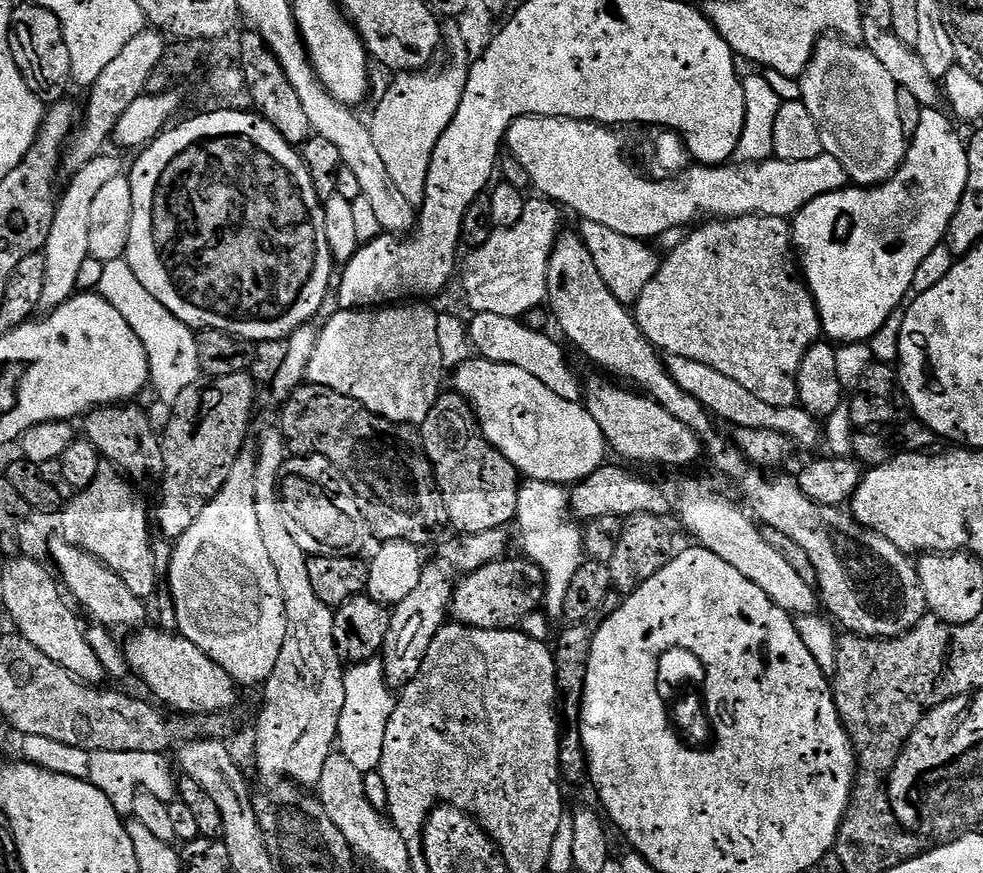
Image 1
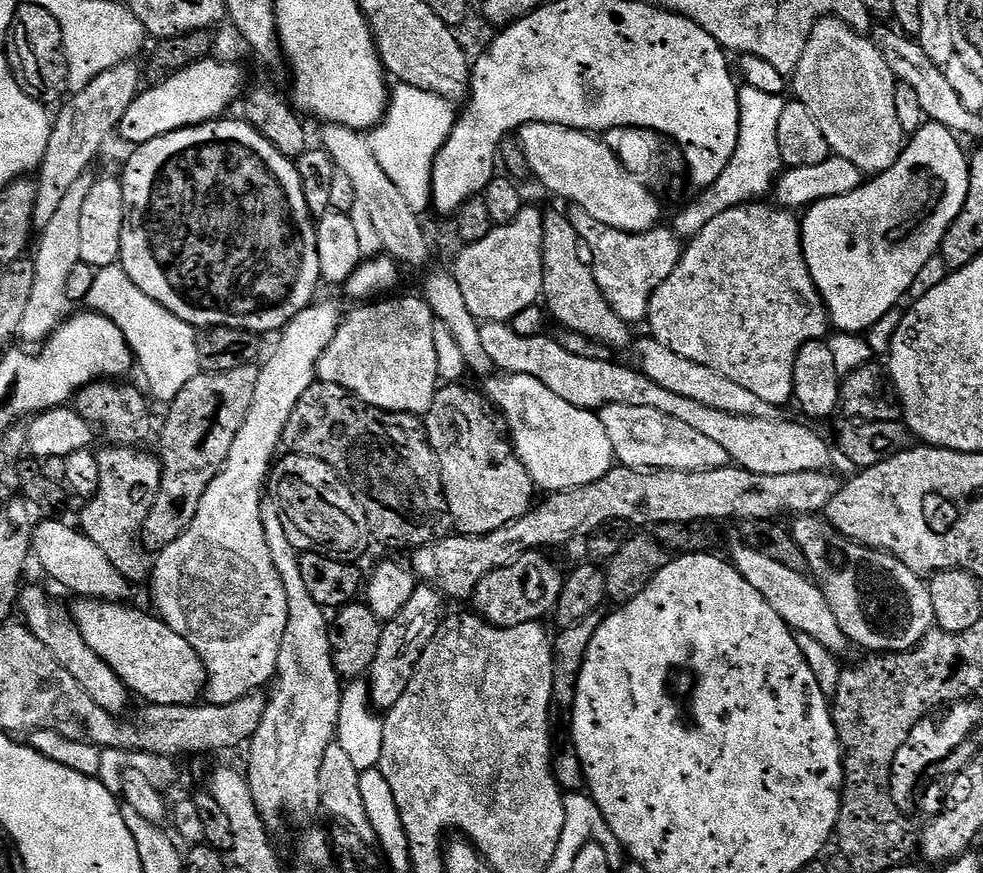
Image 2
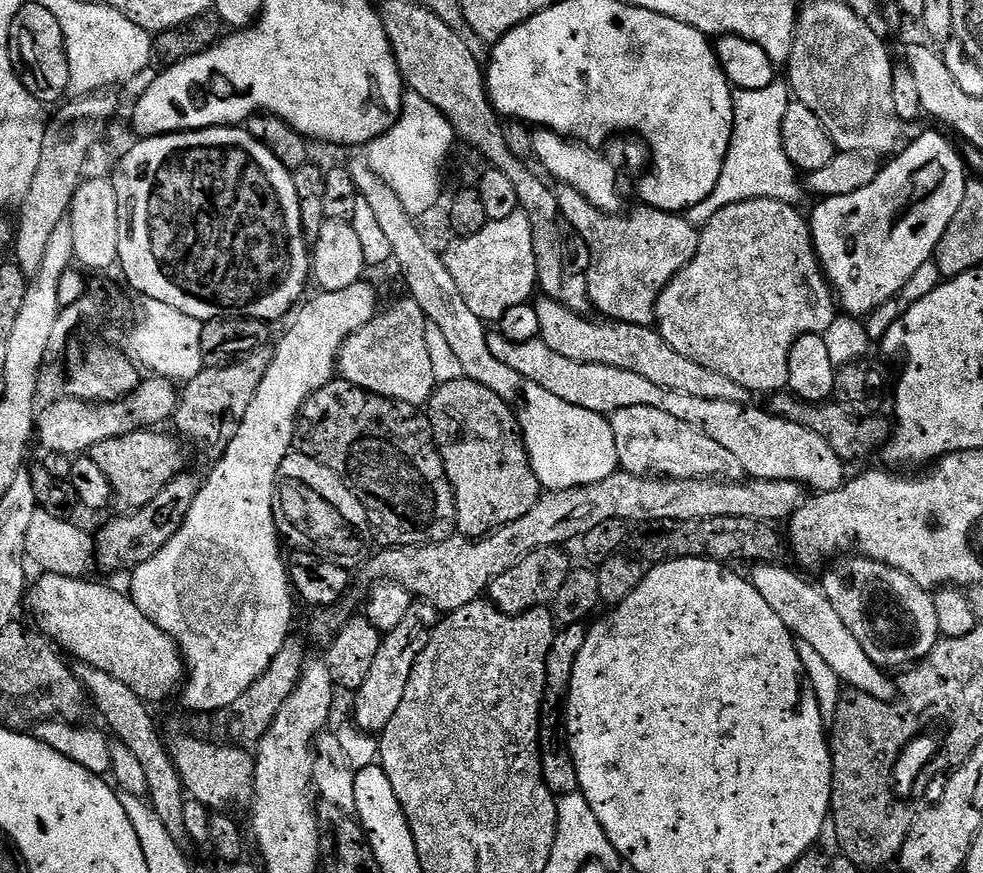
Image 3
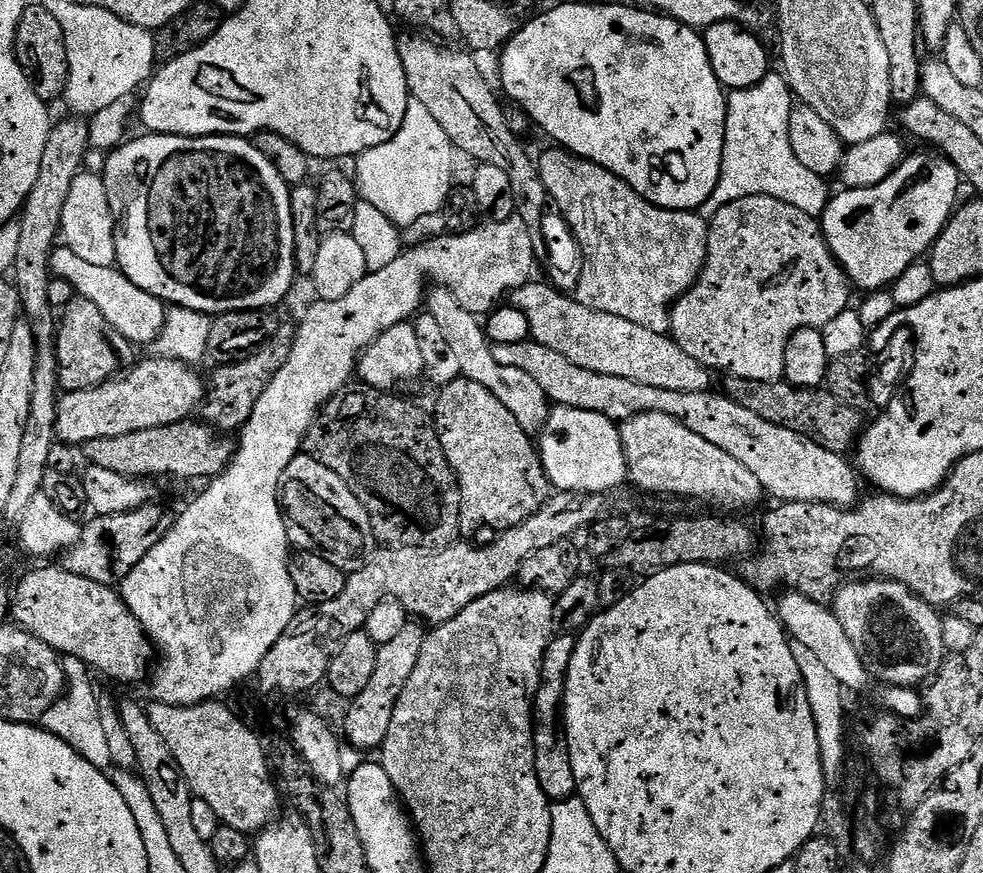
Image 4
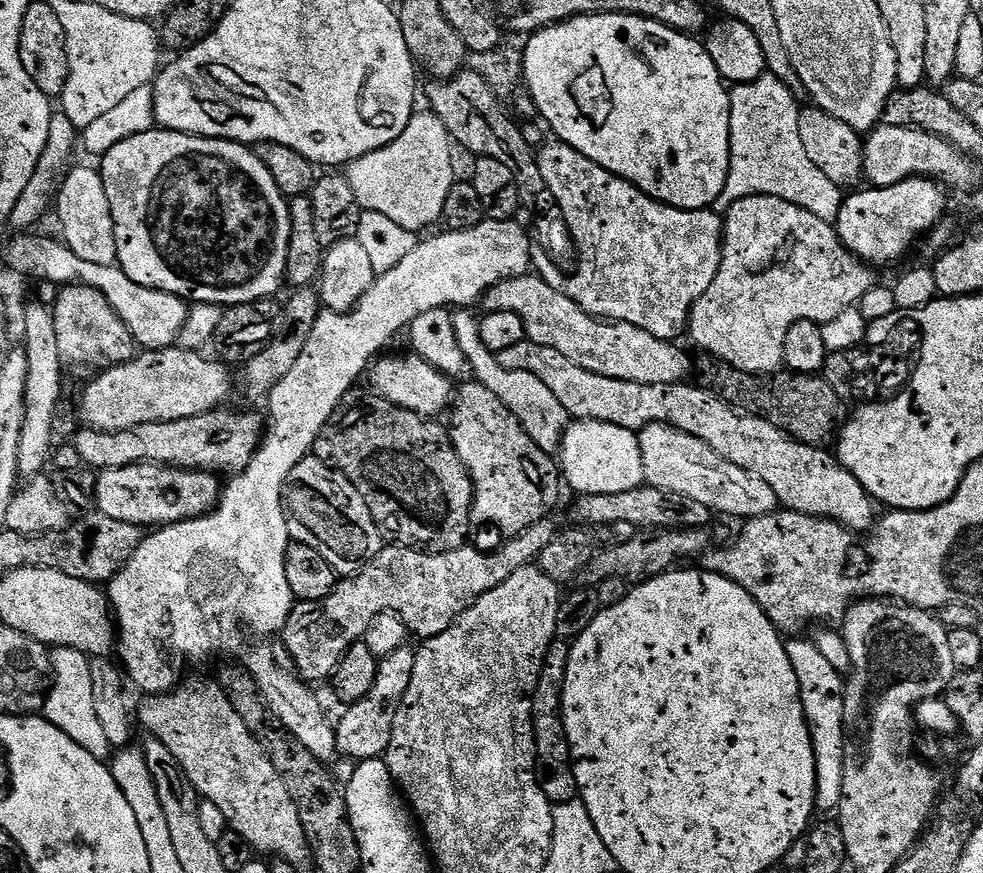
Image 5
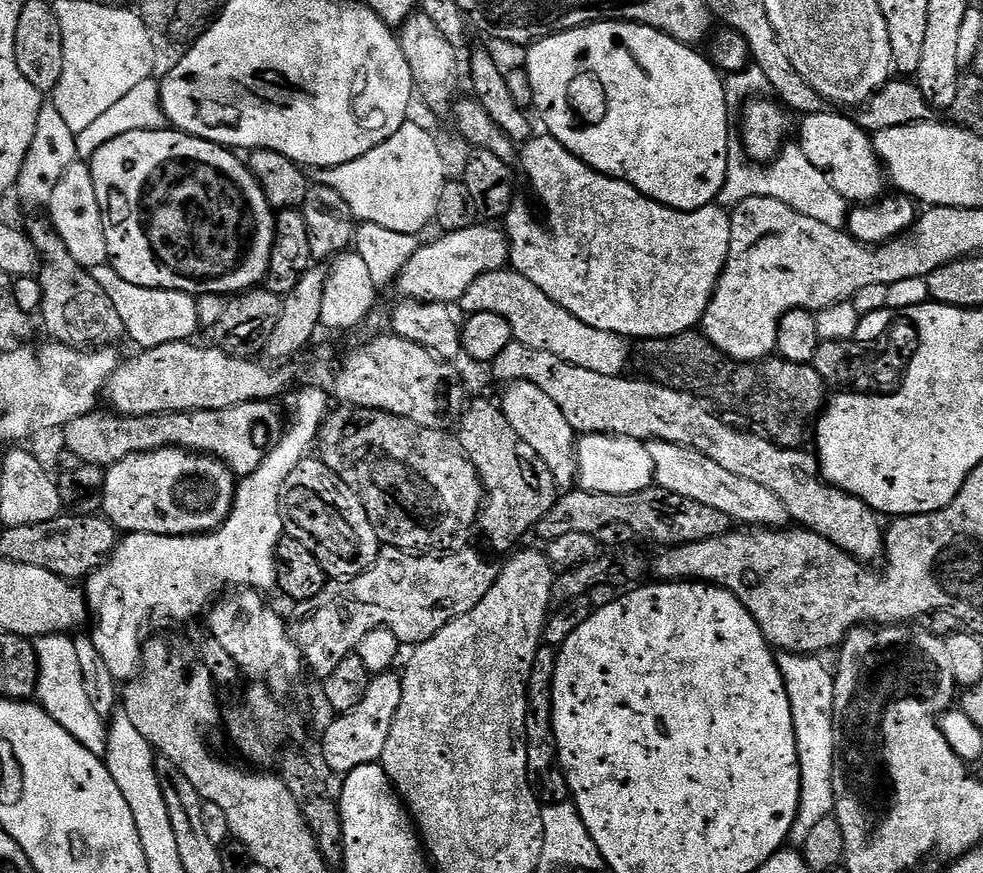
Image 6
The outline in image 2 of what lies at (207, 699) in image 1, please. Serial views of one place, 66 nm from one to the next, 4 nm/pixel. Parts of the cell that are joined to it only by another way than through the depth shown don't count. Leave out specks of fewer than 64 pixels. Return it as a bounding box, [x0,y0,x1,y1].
[70,598,208,706]

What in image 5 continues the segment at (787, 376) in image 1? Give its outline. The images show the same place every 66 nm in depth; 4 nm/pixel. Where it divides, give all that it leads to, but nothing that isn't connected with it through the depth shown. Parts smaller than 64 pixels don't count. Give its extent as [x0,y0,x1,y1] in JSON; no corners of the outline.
[686,196,878,374]

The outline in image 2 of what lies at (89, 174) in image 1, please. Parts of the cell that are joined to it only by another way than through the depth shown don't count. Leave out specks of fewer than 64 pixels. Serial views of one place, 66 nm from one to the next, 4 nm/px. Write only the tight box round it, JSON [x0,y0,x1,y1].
[18,175,94,346]

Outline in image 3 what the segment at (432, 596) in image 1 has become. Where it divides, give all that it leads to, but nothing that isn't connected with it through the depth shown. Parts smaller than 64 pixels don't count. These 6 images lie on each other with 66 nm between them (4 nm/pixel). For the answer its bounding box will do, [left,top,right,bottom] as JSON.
[352,602,442,734]

